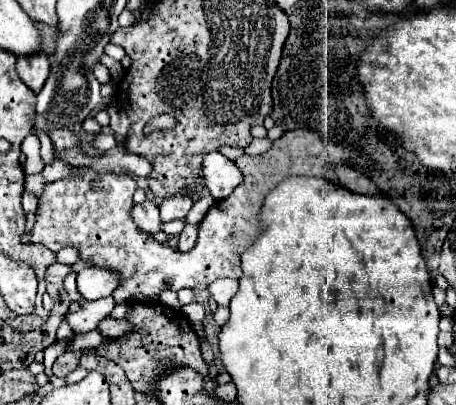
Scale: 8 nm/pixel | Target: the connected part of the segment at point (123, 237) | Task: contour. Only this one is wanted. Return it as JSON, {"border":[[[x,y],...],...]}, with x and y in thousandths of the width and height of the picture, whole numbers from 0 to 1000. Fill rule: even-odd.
{"border":[[[640,321],[640,326],[623,326],[618,341],[596,351],[596,365],[570,385],[544,385],[531,380],[526,390],[513,395],[518,410],[526,415],[526,425],[535,430],[535,444],[526,459],[518,459],[518,469],[491,489],[478,494],[456,528],[447,533],[447,543],[439,548],[439,573],[434,573],[434,598],[425,607],[425,617],[408,622],[408,627],[377,627],[377,612],[342,598],[325,573],[307,568],[294,543],[289,543],[289,514],[294,514],[294,494],[289,479],[298,474],[298,444],[281,430],[250,430],[250,425],[211,425],[206,415],[193,410],[158,410],[149,440],[123,444],[123,449],[101,449],[96,469],[83,489],[83,519],[79,519],[79,548],[70,565],[66,598],[75,602],[96,602],[105,607],[114,622],[127,622],[136,607],[171,607],[175,612],[175,637],[197,637],[206,657],[228,657],[228,662],[246,662],[259,667],[268,677],[268,696],[254,711],[254,721],[246,726],[250,741],[276,746],[285,741],[294,726],[351,726],[355,716],[395,716],[395,711],[417,711],[417,716],[452,716],[452,706],[478,686],[526,686],[531,667],[526,667],[526,627],[535,617],[535,607],[544,607],[544,598],[553,598],[553,588],[561,588],[566,568],[570,568],[570,548],[566,548],[566,519],[579,499],[579,479],[605,459],[605,449],[623,444],[627,435],[640,430],[662,430],[662,435],[711,435],[724,440],[728,449],[737,449],[732,425],[728,425],[728,405],[763,405],[763,400],[781,400],[789,410],[803,405],[803,395],[785,380],[785,375],[768,375],[754,370],[741,356],[715,351],[711,341],[702,341],[689,326],[667,326],[667,321]],[[206,449],[219,449],[215,464],[206,464]]]}

